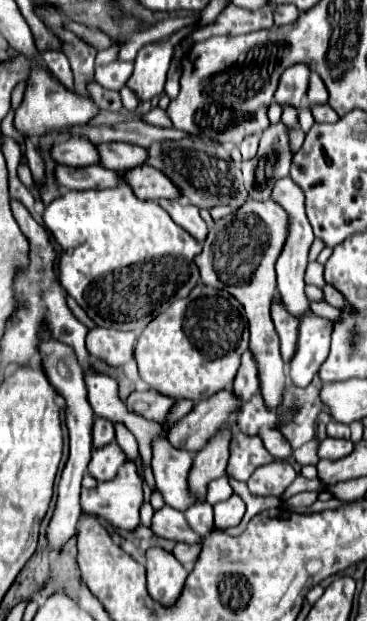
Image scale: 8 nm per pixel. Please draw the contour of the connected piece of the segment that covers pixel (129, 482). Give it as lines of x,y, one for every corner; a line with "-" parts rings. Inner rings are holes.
128,461
118,473
114,481
106,487
98,489
82,489
80,505
86,513
94,513
112,527
120,529
134,529
140,523
140,505
144,501
142,479
136,473
136,465

